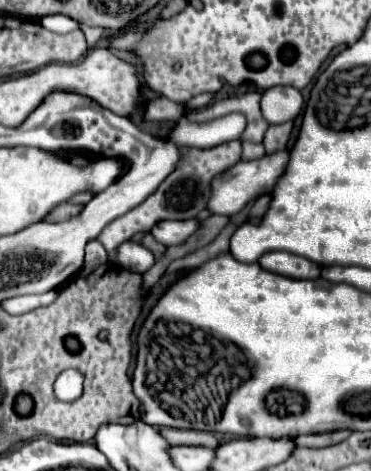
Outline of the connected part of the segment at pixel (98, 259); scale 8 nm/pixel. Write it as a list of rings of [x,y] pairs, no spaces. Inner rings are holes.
[[[89,241],[89,243],[87,243],[87,249],[85,249],[85,263],[83,263],[81,275],[87,277],[87,275],[91,275],[99,265],[105,265],[105,263],[107,263],[105,247],[103,247],[99,241]]]

